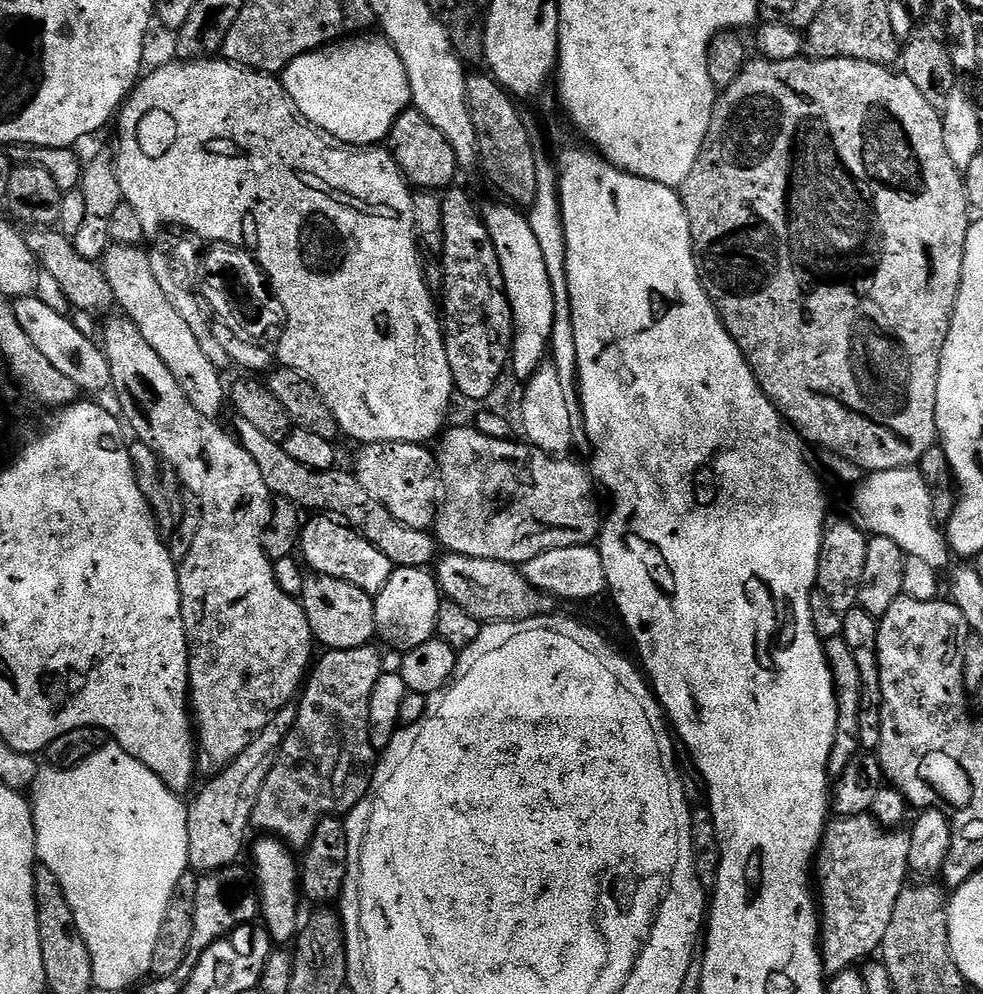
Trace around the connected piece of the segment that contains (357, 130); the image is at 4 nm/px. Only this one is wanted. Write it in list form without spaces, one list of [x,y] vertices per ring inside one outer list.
[[[356,34],[351,38],[341,38],[331,44],[326,44],[322,48],[317,48],[315,52],[307,52],[298,58],[294,58],[294,62],[290,62],[284,67],[282,73],[282,83],[284,85],[284,93],[294,102],[297,112],[312,125],[313,128],[319,130],[325,137],[331,138],[333,141],[339,142],[344,146],[355,146],[357,148],[366,148],[369,146],[380,146],[387,141],[390,130],[394,126],[394,122],[403,112],[411,105],[412,95],[410,94],[410,82],[406,78],[406,66],[402,66],[402,58],[398,58],[398,54],[394,50],[394,46],[389,44],[387,40],[379,35],[373,34]]]

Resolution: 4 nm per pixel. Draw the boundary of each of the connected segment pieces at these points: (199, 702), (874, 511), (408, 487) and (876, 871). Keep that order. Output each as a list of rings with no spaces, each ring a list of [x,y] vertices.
[[[112,314],[104,322],[102,347],[104,357],[108,359],[110,374],[112,375],[110,388],[111,391],[116,391],[116,400],[120,403],[121,410],[124,411],[125,417],[123,416],[123,419],[126,421],[126,424],[126,419],[128,419],[129,425],[127,424],[127,427],[129,429],[132,427],[136,431],[137,438],[146,447],[153,448],[184,479],[185,486],[192,491],[193,498],[200,503],[200,525],[197,526],[196,533],[192,536],[192,545],[189,546],[188,553],[184,556],[184,561],[181,559],[178,564],[182,622],[184,623],[184,633],[186,634],[186,642],[188,643],[188,699],[190,701],[190,715],[194,721],[194,735],[198,741],[199,751],[203,755],[205,752],[216,763],[216,766],[223,766],[231,762],[234,758],[238,758],[238,754],[242,754],[242,750],[246,750],[246,746],[250,746],[250,742],[258,734],[258,730],[262,730],[262,726],[266,726],[266,722],[272,720],[277,710],[285,708],[293,697],[301,691],[302,685],[306,680],[306,673],[309,671],[310,665],[314,660],[314,655],[312,656],[314,641],[312,639],[312,631],[310,630],[310,622],[306,622],[304,607],[301,606],[299,599],[294,596],[287,596],[282,590],[282,586],[278,586],[278,582],[274,578],[274,570],[272,569],[273,561],[264,552],[260,519],[263,518],[264,511],[268,508],[270,493],[265,482],[262,480],[262,473],[258,470],[256,459],[250,454],[246,454],[246,450],[240,445],[239,440],[229,431],[228,433],[223,432],[215,419],[203,416],[195,409],[195,406],[187,400],[187,396],[183,393],[182,386],[175,380],[174,374],[167,368],[166,363],[162,362],[162,358],[158,356],[153,347],[146,342],[145,338],[142,338],[142,334],[139,333],[138,328],[128,316]]]
[[[915,467],[873,472],[855,489],[856,516],[865,533],[894,538],[905,557],[922,558],[922,562],[944,570],[950,549],[941,525],[932,516],[932,493]]]
[[[382,442],[363,445],[356,456],[354,475],[365,497],[390,510],[393,518],[406,528],[428,530],[436,523],[442,485],[438,460],[433,449],[432,452],[430,449],[423,444],[410,442]]]
[[[871,813],[831,819],[824,831],[823,842],[814,862],[818,904],[821,909],[821,956],[824,971],[833,976],[857,965],[858,959],[867,959],[879,949],[890,926],[894,905],[907,885],[910,874],[909,854],[911,835],[889,832],[881,827]]]

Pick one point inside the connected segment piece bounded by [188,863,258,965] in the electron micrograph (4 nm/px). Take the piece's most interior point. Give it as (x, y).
(226, 899)

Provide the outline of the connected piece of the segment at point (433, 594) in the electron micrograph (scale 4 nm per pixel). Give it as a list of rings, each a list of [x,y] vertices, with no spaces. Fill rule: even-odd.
[[[396,568],[390,574],[386,586],[375,593],[376,630],[379,639],[385,640],[400,654],[414,650],[414,646],[422,646],[422,642],[436,636],[438,622],[438,606],[442,599],[440,585],[428,568]]]

